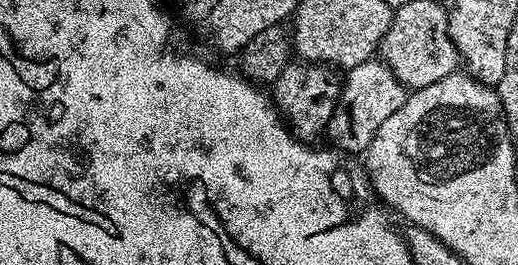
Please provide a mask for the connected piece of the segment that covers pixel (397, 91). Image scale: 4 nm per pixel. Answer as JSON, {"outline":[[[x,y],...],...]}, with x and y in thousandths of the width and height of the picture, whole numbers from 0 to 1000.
{"outline":[[[730,219],[697,234],[697,249],[681,249],[668,287],[643,445],[631,464],[629,509],[639,513],[641,536],[649,543],[641,547],[656,577],[693,574],[701,581],[720,536],[728,491],[736,491],[736,460],[743,460],[751,430],[774,415],[774,400],[786,381],[790,347],[763,291],[759,264],[751,264],[745,242]]]}

